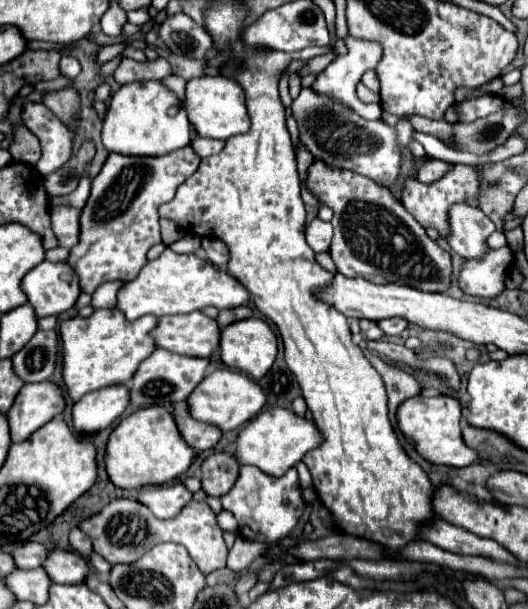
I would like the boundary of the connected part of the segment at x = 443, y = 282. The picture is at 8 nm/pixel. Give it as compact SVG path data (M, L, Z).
M318 160L308 170L308 188L318 194L322 204L334 210L330 256L340 274L348 278L362 276L374 280L374 284L398 282L398 278L402 278L400 282L426 292L438 292L450 286L450 254L426 236L424 228L390 190L378 188L372 180L354 172L326 168L326 164L318 164Z

